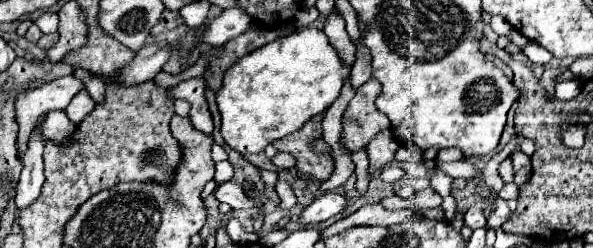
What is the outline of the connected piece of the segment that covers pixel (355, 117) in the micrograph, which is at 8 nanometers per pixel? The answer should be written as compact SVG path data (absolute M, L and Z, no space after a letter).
M372 77L362 87L356 89L356 97L350 101L344 113L342 141L350 151L366 147L378 131L390 127L388 117L380 113L374 105L376 95L380 95L380 83Z

